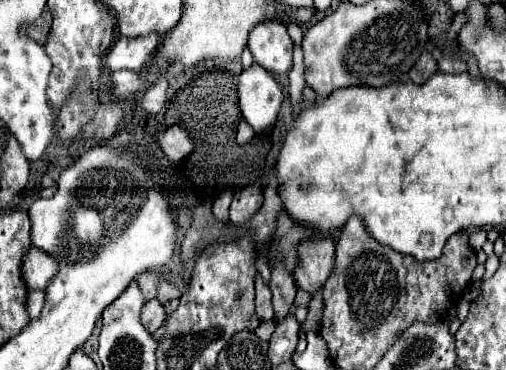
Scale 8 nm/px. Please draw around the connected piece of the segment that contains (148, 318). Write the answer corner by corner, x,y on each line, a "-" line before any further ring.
156,298
154,300
148,300
144,304
144,308
142,308
142,324
146,326
146,330
156,332
164,324
164,318
166,318
164,306

